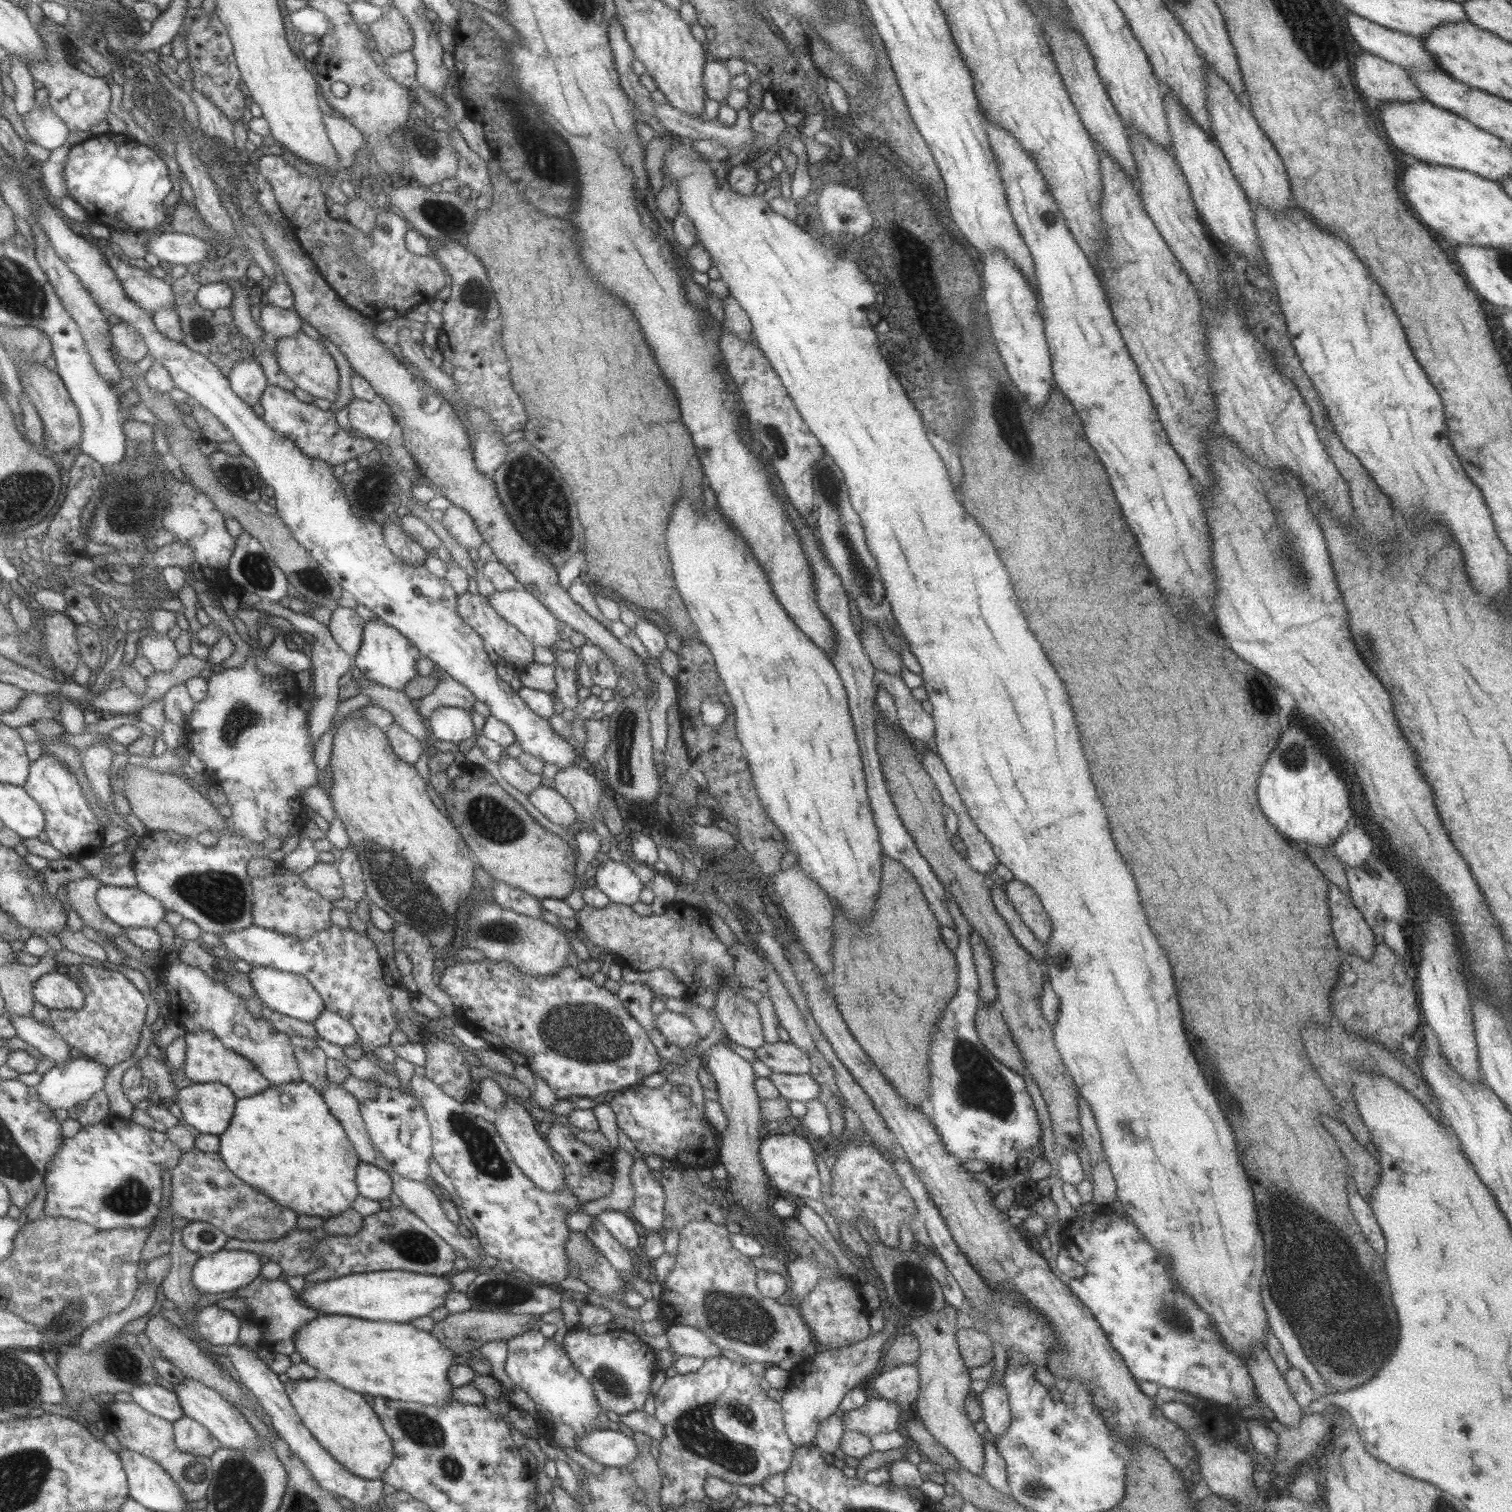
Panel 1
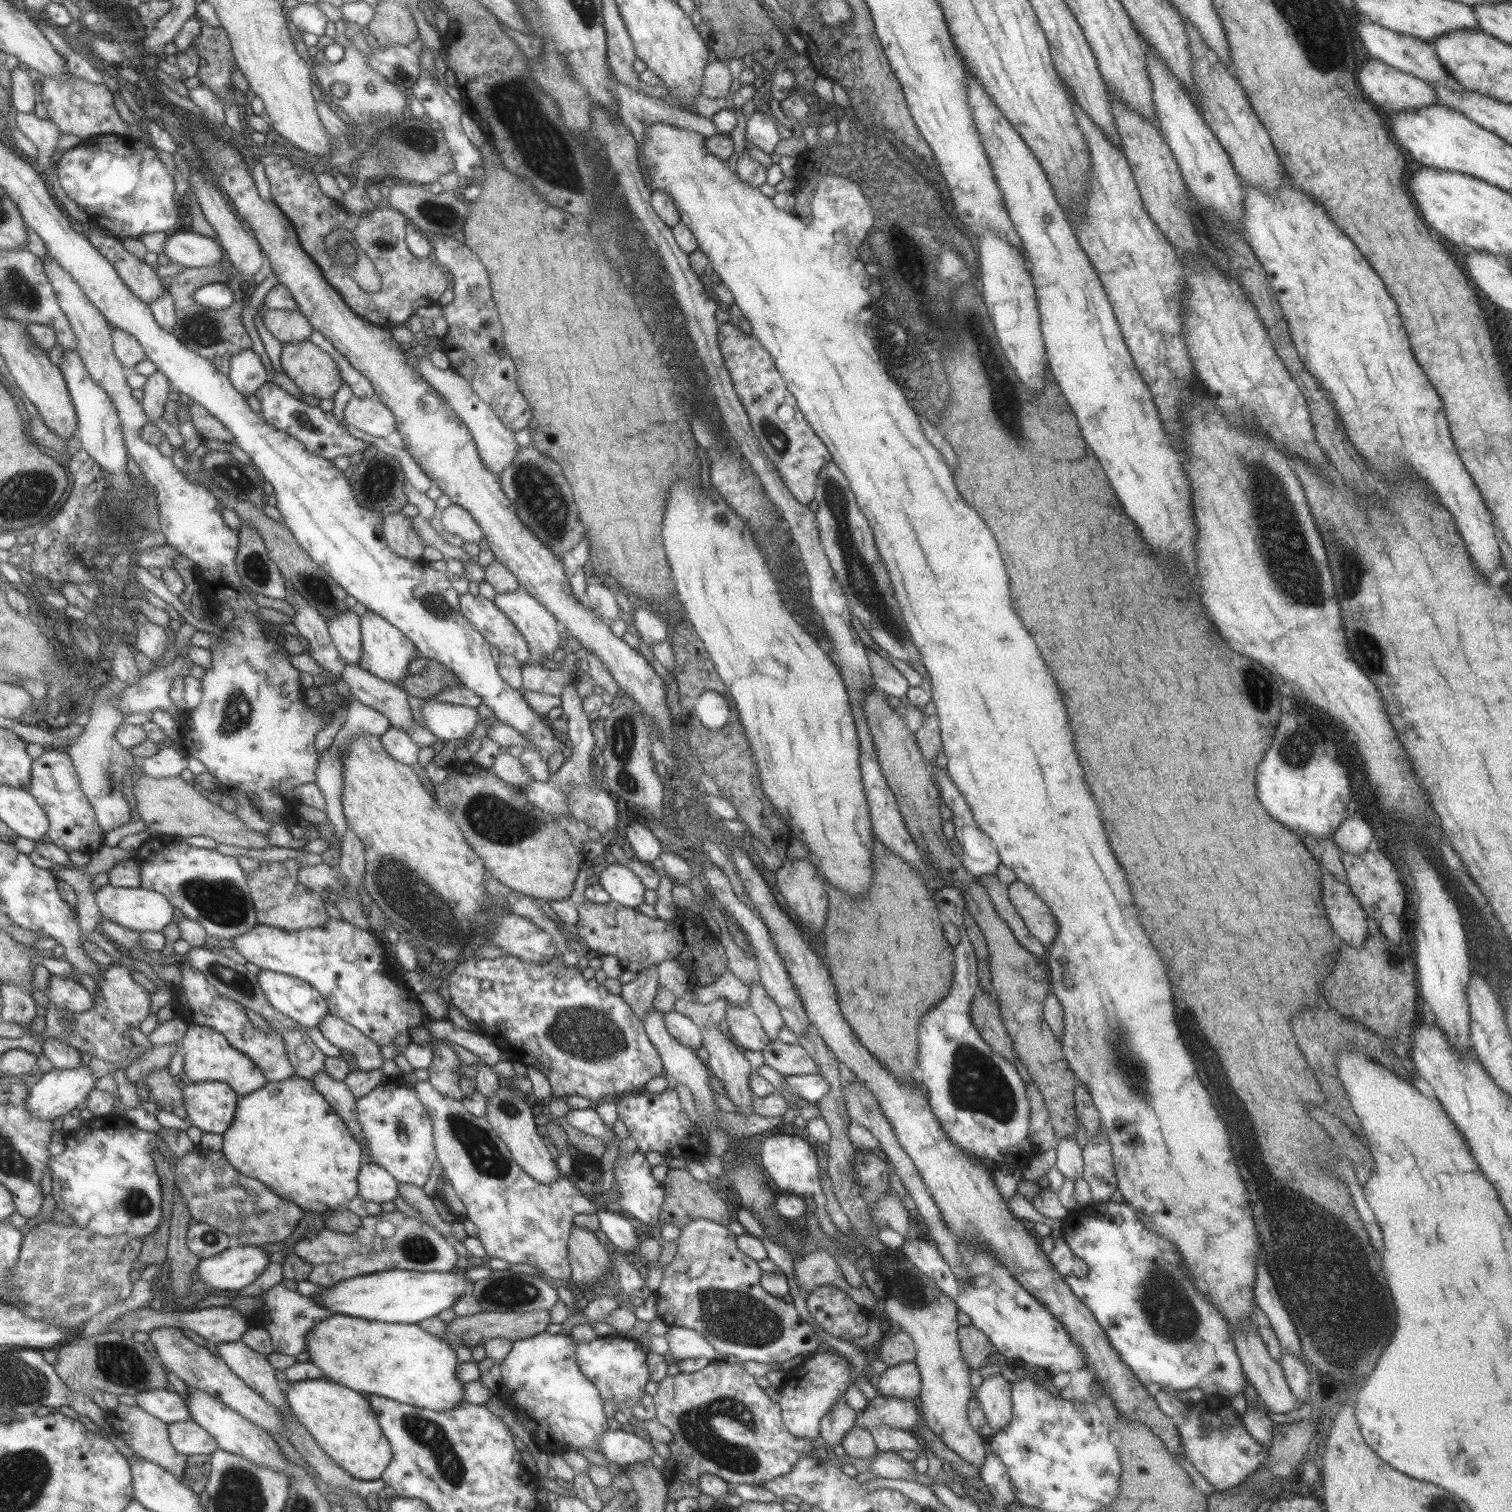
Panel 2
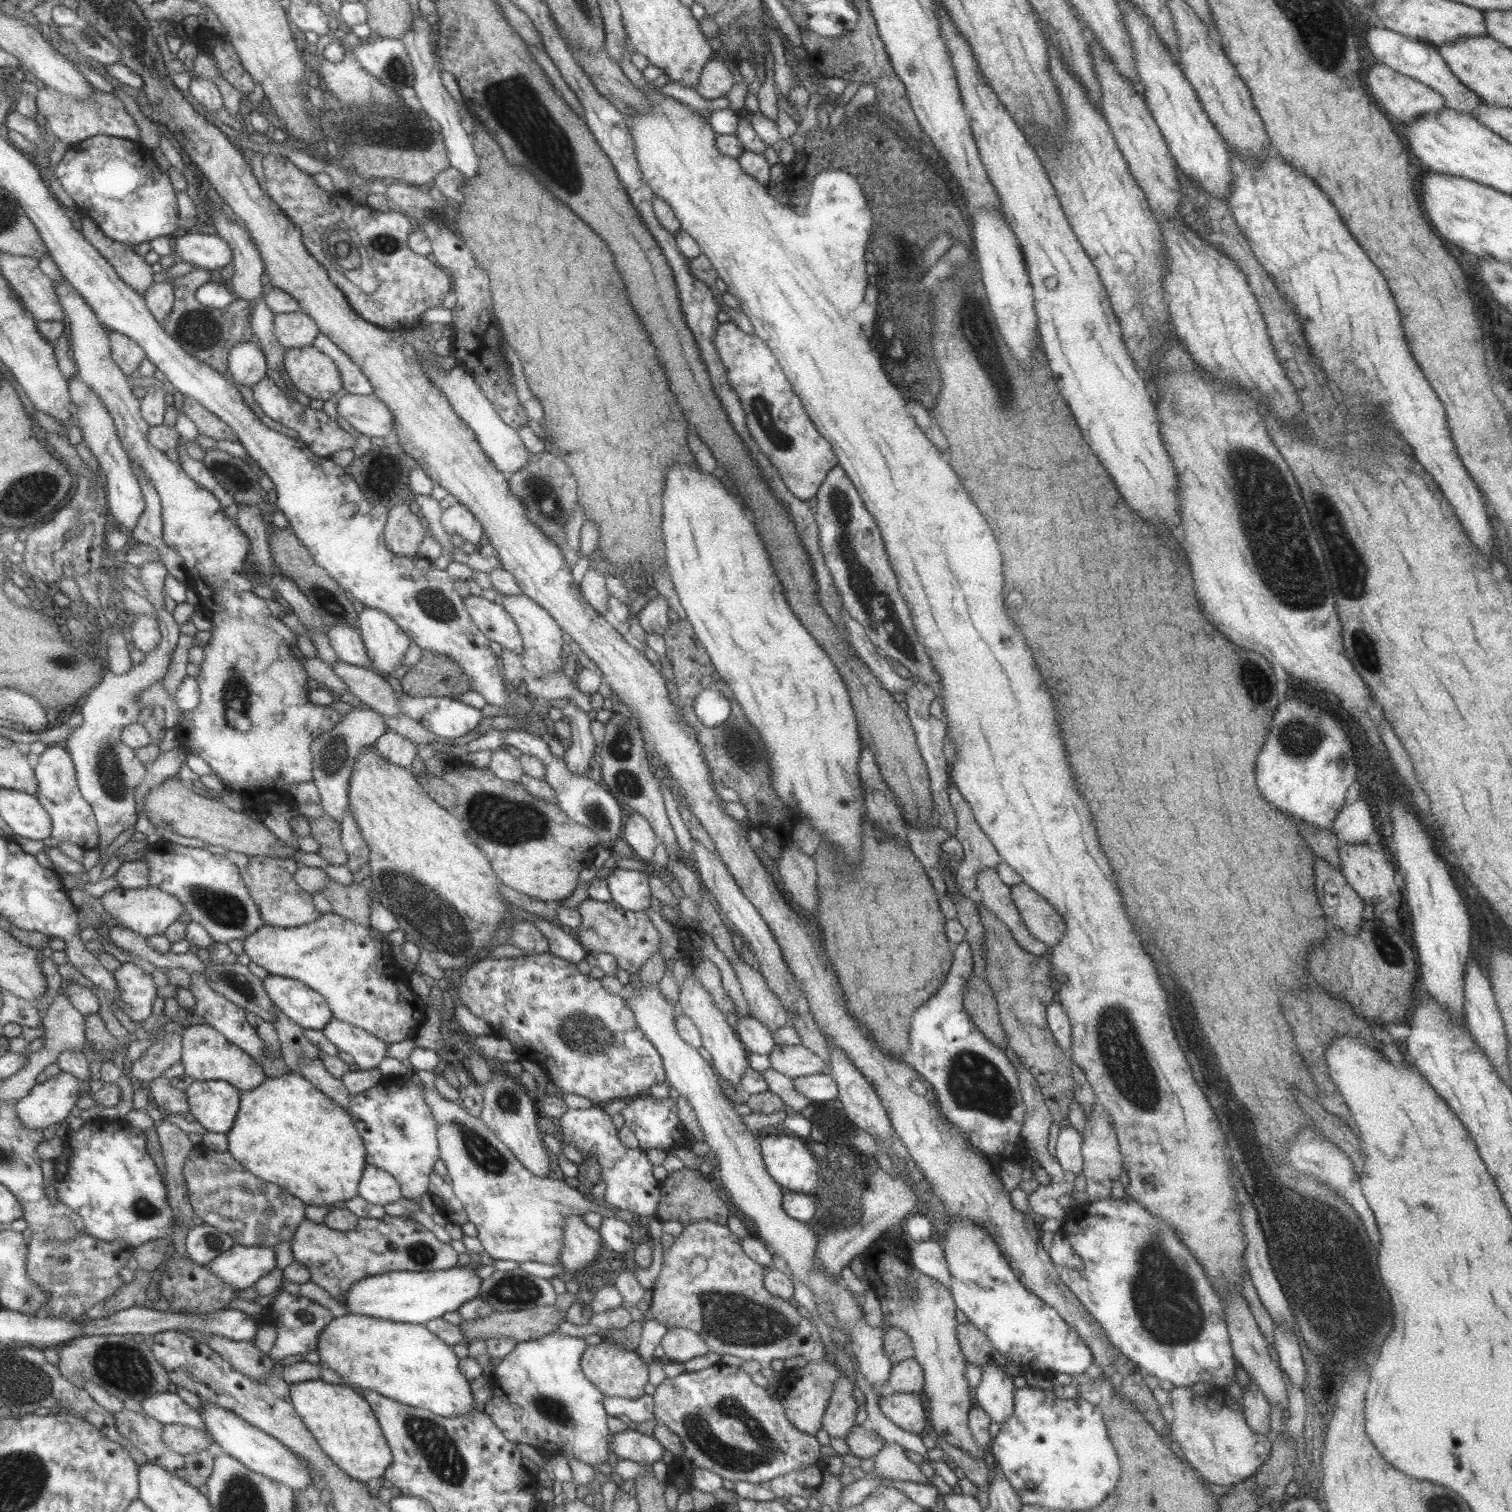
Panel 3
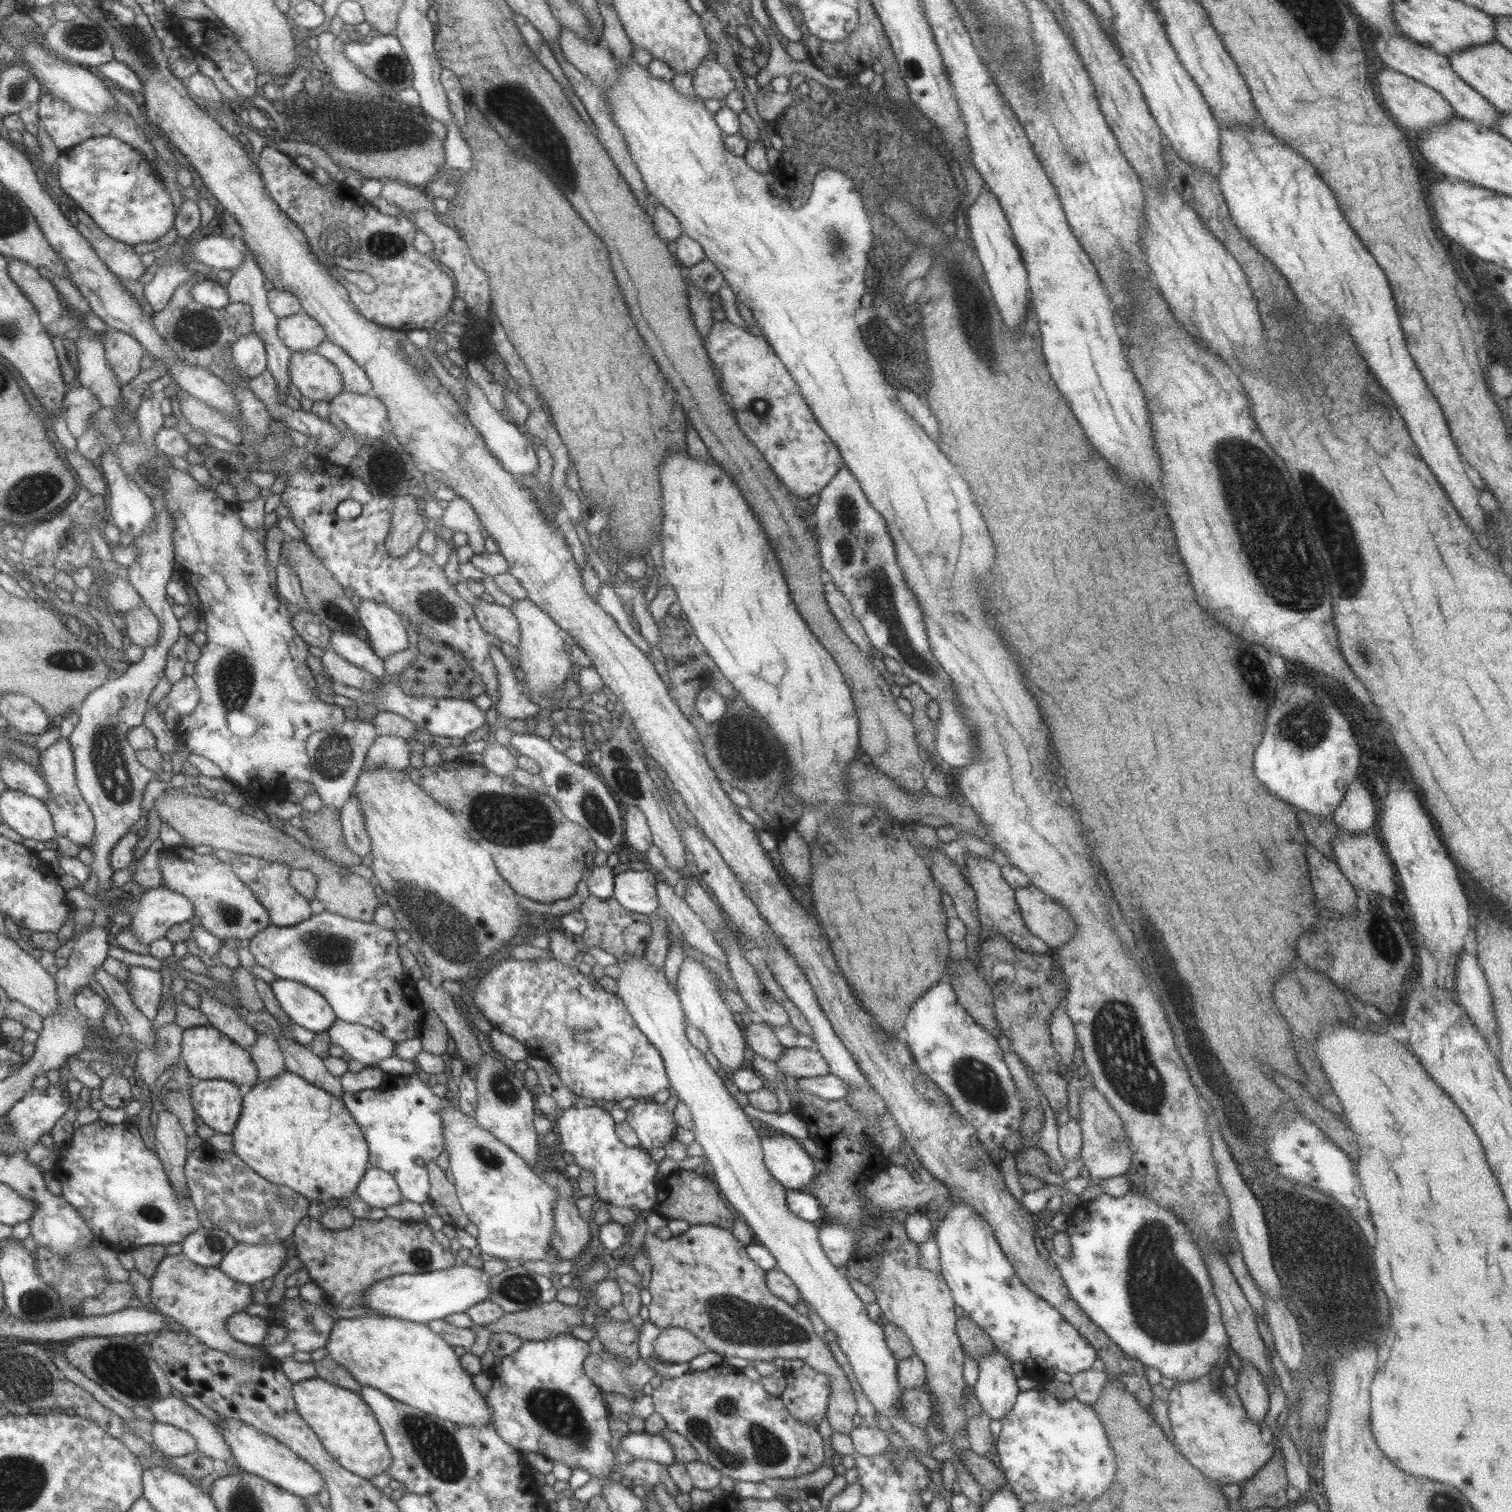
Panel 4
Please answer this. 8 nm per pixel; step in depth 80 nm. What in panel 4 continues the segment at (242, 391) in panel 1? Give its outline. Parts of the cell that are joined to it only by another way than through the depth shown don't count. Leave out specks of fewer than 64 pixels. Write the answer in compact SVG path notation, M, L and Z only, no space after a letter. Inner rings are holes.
M254 332L239 337L231 344L230 365L247 380L266 369L265 348Z

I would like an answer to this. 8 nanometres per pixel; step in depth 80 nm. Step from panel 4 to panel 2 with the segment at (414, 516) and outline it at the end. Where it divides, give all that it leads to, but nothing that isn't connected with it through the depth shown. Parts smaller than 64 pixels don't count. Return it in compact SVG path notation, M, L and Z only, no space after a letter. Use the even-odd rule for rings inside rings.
M399 510L392 511L391 513L383 516L382 535L385 539L386 545L391 549L391 552L394 552L397 556L407 560L422 561L424 544L415 534L411 523L410 518L402 515Z

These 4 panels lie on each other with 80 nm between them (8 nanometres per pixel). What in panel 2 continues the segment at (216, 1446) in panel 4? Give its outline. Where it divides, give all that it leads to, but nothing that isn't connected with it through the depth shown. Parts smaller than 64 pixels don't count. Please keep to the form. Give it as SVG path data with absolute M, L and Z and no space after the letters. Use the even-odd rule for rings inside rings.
M166 1389L144 1390L134 1396L135 1404L147 1414L166 1422L189 1420L184 1399L178 1393Z

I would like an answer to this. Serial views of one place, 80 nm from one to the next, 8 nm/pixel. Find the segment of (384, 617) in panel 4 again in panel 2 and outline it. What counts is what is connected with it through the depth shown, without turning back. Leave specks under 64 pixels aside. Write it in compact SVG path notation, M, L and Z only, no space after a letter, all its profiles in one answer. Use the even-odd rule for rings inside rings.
M367 611L360 616L361 652L357 664L369 674L379 680L401 686L403 679L410 675L407 673L407 664L414 659L415 648L413 643L394 626L391 626L380 616Z

